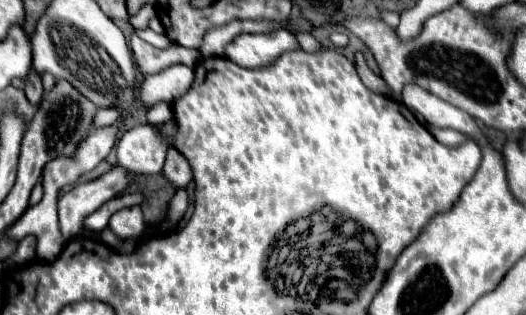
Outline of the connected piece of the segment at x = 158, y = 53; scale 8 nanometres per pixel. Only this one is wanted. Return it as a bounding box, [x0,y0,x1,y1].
[131,34,201,74]

